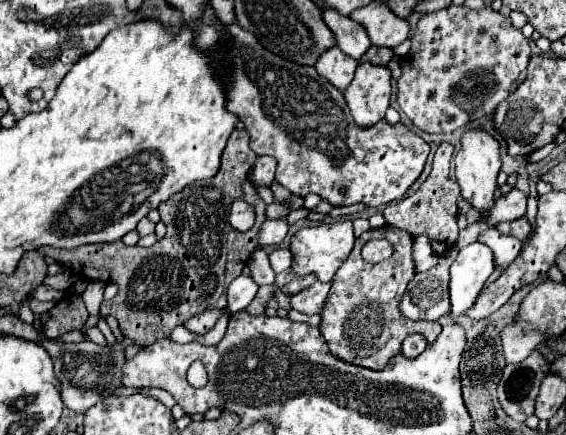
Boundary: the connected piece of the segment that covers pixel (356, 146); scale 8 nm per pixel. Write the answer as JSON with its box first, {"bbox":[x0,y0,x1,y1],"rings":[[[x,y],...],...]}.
{"bbox":[226,23,430,207],"rings":[[[236,23],[226,27],[232,37],[232,73],[228,77],[228,111],[236,113],[246,125],[250,135],[250,147],[256,155],[272,155],[278,161],[276,181],[290,193],[306,197],[310,193],[320,195],[332,205],[364,203],[368,207],[380,207],[400,199],[408,187],[420,177],[426,157],[430,153],[428,143],[410,131],[408,125],[378,121],[372,127],[360,127],[354,123],[344,95],[316,73],[314,67],[296,65],[276,57],[264,49],[252,33],[244,33]]]}

